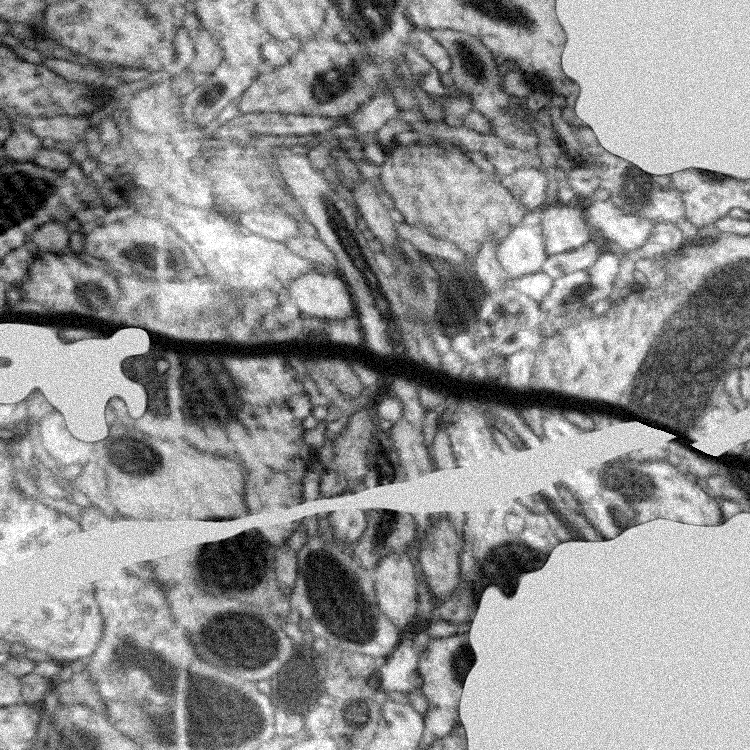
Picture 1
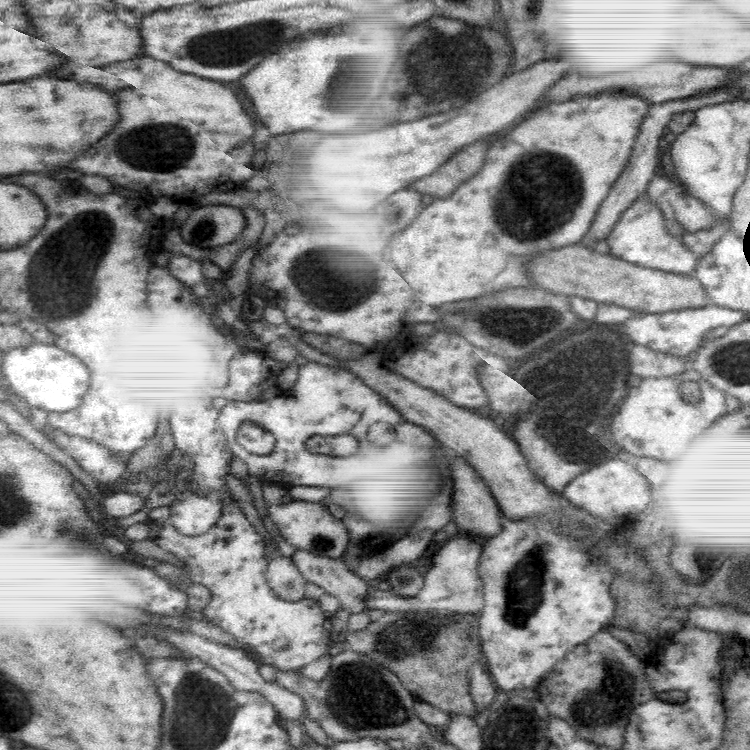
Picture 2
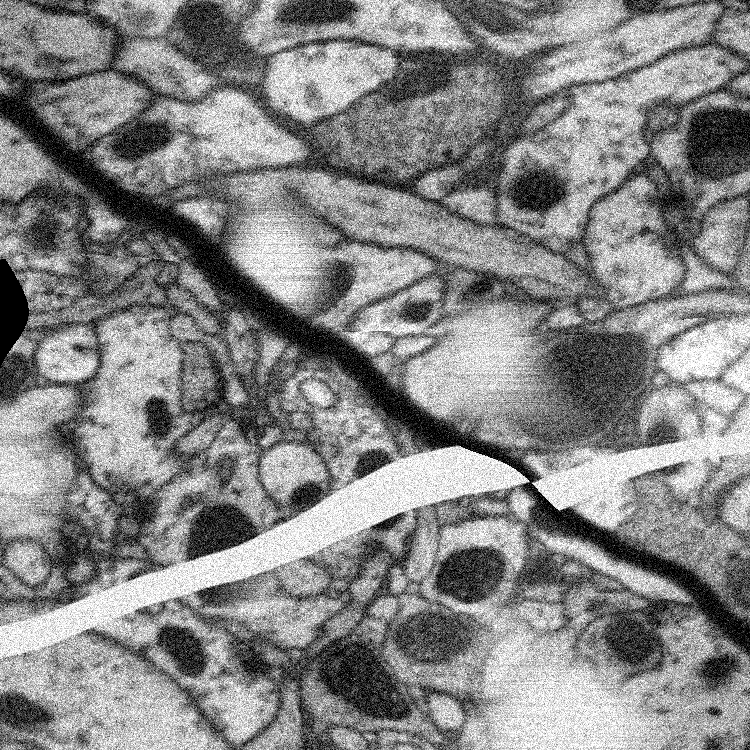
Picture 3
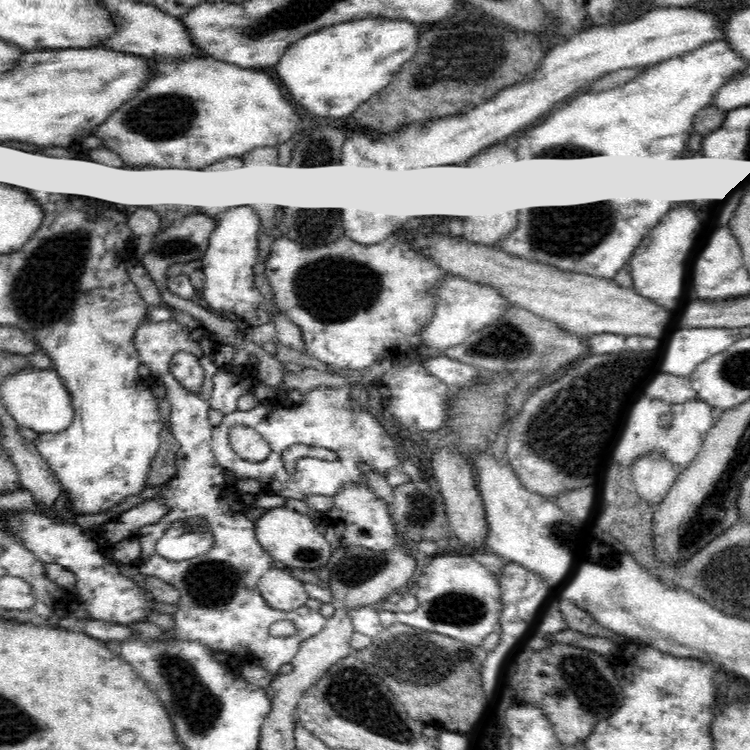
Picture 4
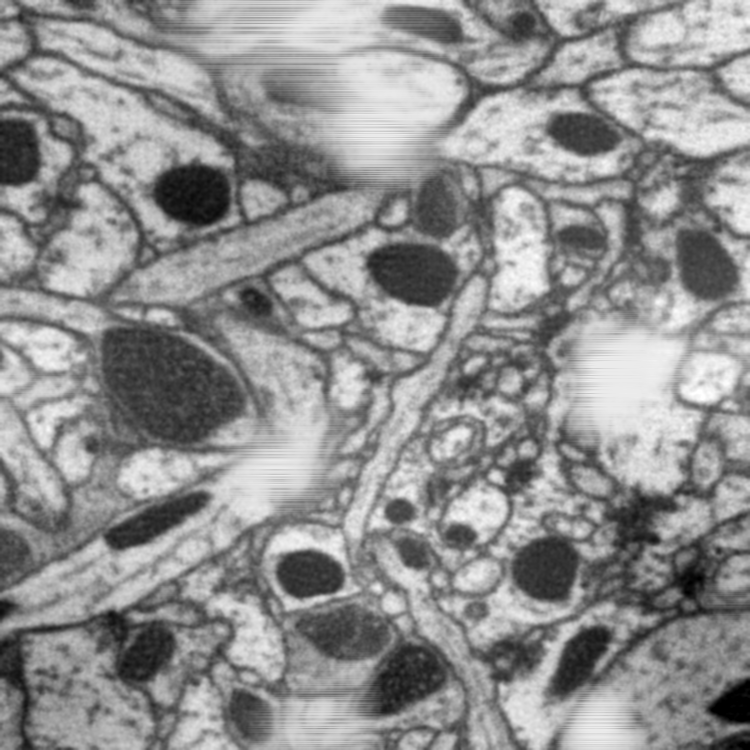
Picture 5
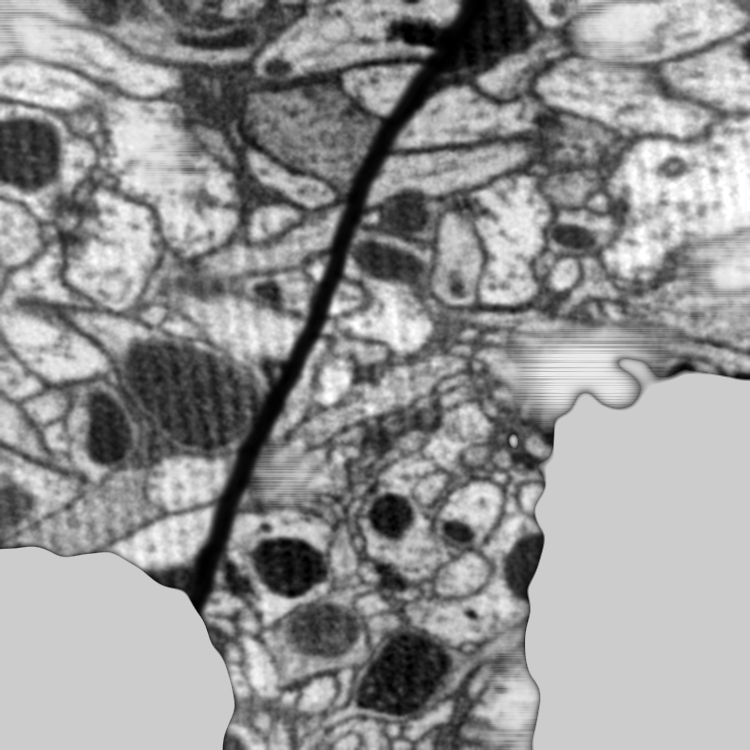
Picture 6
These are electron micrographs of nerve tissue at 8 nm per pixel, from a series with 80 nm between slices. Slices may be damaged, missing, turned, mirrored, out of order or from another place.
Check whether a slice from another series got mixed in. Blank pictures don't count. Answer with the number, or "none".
1

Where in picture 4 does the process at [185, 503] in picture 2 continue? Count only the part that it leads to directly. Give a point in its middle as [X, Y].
[179, 544]

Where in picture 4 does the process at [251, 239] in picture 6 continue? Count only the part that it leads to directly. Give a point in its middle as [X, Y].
[488, 222]

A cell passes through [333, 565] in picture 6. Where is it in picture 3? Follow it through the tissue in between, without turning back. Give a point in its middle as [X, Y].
[419, 566]

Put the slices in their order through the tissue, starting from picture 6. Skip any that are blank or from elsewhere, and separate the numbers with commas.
6, 3, 5, 4, 2

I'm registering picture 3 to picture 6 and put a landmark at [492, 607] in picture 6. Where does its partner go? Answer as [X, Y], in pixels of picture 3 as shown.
[271, 611]

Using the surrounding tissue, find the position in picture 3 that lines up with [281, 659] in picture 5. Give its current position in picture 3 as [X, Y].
[490, 662]

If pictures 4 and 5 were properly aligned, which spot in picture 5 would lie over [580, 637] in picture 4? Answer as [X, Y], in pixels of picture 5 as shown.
[152, 614]

